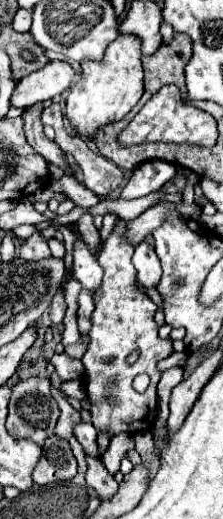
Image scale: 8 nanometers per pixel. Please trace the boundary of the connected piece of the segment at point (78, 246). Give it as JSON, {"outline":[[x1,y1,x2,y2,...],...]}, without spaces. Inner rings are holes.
{"outline":[[80,238,74,240,74,276,92,294,96,292,96,288,102,282,102,268,98,264,98,260,96,260,96,256,92,256,88,246,84,246,84,242]]}

